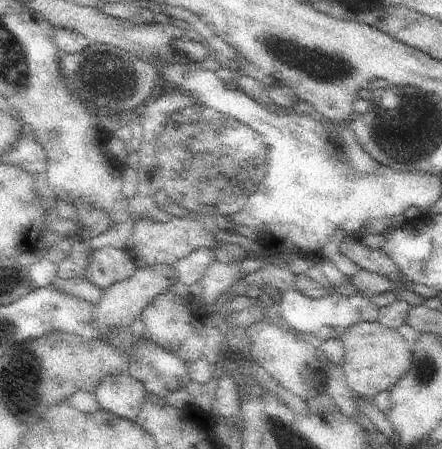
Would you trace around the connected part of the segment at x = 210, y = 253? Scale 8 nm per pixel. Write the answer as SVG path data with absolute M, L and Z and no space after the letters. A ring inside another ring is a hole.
M201 248L175 264L177 280L187 287L195 289L205 274L205 270L216 262L215 248Z

